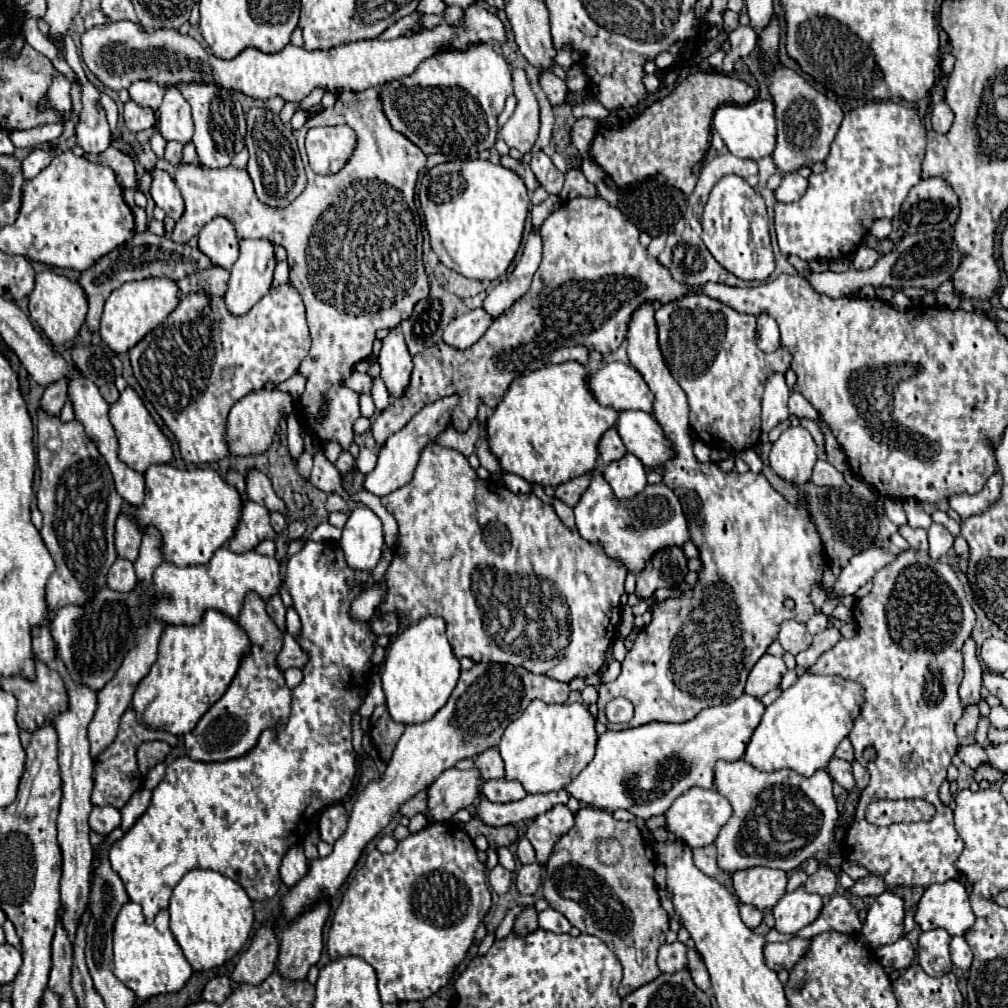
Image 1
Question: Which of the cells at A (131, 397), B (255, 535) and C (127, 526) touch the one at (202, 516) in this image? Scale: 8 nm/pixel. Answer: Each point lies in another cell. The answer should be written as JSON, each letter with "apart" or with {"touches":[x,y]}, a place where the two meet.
{"A":{"touches":[155,464]},"B":{"touches":[236,525]},"C":{"touches":[132,521]}}

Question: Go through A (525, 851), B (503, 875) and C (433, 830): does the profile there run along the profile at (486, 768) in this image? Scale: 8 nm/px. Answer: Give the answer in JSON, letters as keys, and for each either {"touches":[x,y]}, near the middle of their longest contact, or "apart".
{"A":"apart","B":"apart","C":"apart"}

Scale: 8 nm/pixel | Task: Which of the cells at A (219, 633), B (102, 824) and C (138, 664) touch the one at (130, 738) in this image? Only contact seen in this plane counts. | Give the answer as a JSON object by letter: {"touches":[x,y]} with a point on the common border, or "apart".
{"A":{"touches":[149,727]},"B":{"touches":[106,805]},"C":{"touches":[114,739]}}

